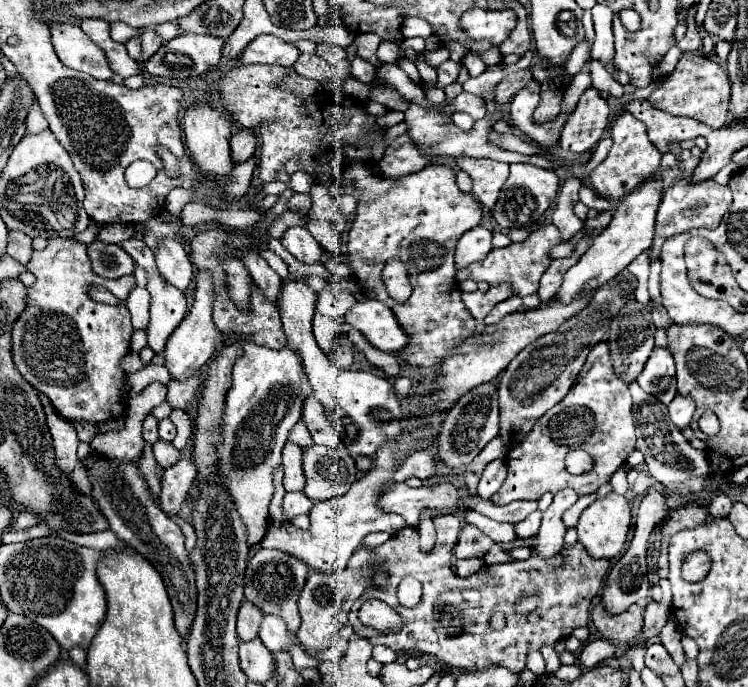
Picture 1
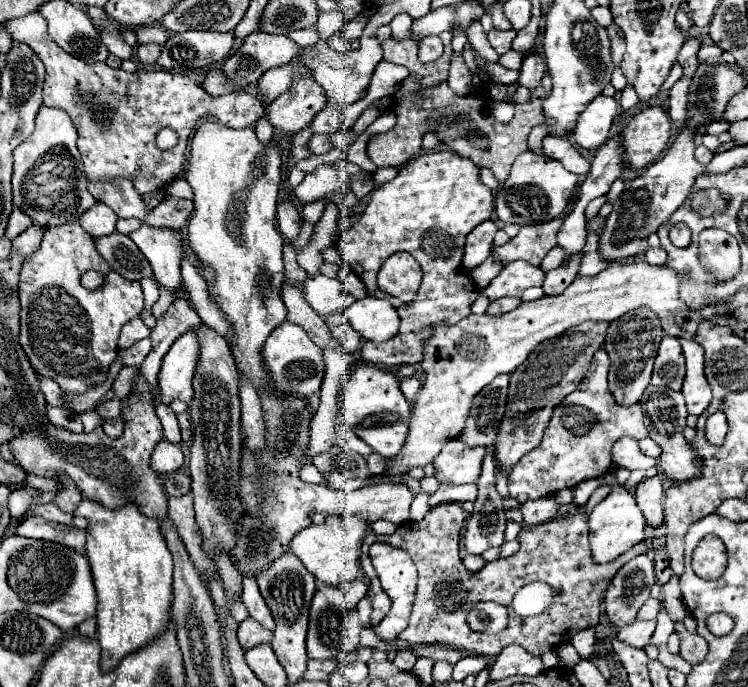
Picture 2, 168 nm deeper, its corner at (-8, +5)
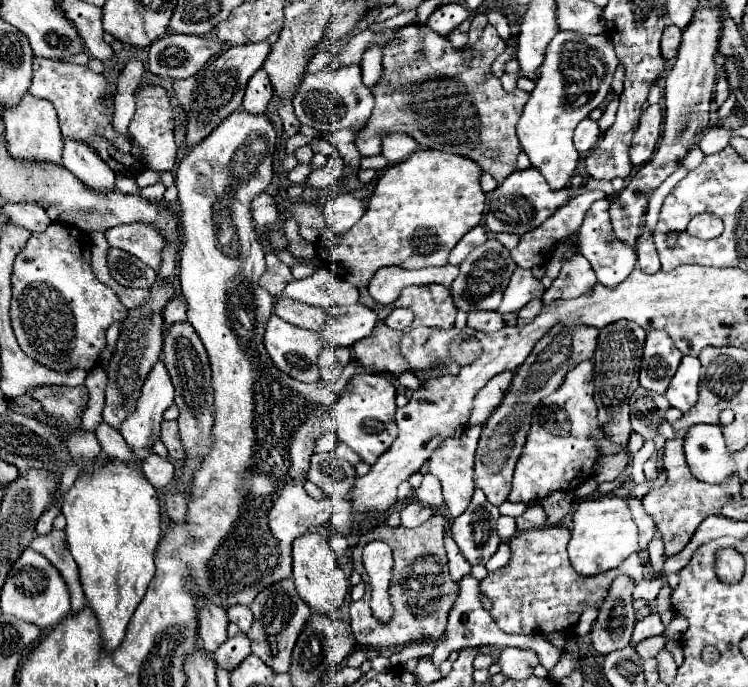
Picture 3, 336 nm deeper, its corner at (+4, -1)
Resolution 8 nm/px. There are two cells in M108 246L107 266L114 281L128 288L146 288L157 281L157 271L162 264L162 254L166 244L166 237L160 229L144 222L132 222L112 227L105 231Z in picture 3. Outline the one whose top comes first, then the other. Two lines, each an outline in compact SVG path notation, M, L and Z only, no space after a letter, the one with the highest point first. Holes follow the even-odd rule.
M132 222L105 231L108 246L136 256L145 266L159 271L166 237L160 229L144 222Z
M117 247L108 249L107 266L114 281L124 287L150 289L157 281L157 271Z

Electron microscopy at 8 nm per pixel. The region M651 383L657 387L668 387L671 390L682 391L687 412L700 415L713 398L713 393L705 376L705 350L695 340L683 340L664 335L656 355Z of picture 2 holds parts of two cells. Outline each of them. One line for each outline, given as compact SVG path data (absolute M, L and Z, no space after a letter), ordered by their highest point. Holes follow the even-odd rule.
M664 335L658 347L651 383L653 386L681 391L684 378L685 356L680 339Z
M680 339L685 356L685 378L682 383L687 412L700 415L713 398L705 376L705 350L695 340Z

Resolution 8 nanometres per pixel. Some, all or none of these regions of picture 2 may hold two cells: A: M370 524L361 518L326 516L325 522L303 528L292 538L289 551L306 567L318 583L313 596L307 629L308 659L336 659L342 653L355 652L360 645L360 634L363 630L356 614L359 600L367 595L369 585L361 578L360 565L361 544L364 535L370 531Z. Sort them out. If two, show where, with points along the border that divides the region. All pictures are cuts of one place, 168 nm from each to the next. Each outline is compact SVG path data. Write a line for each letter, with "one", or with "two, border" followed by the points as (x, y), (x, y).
A: two, border (360, 578), (353, 579), (346, 584), (318, 584)

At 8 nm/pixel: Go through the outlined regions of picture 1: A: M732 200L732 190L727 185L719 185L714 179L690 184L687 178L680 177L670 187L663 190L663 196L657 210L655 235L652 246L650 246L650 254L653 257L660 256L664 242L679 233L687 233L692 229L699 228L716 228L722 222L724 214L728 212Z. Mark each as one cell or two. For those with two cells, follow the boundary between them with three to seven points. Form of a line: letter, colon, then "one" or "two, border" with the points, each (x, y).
A: one

